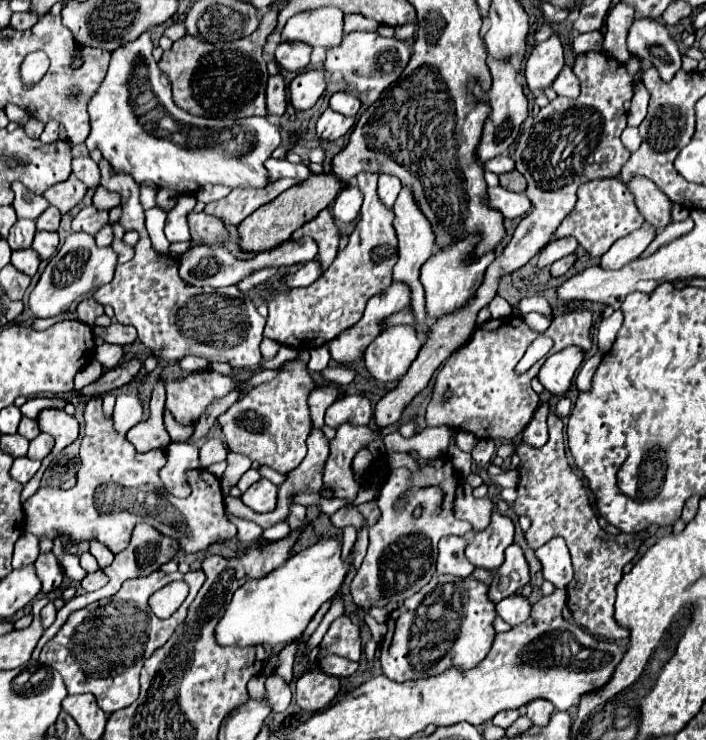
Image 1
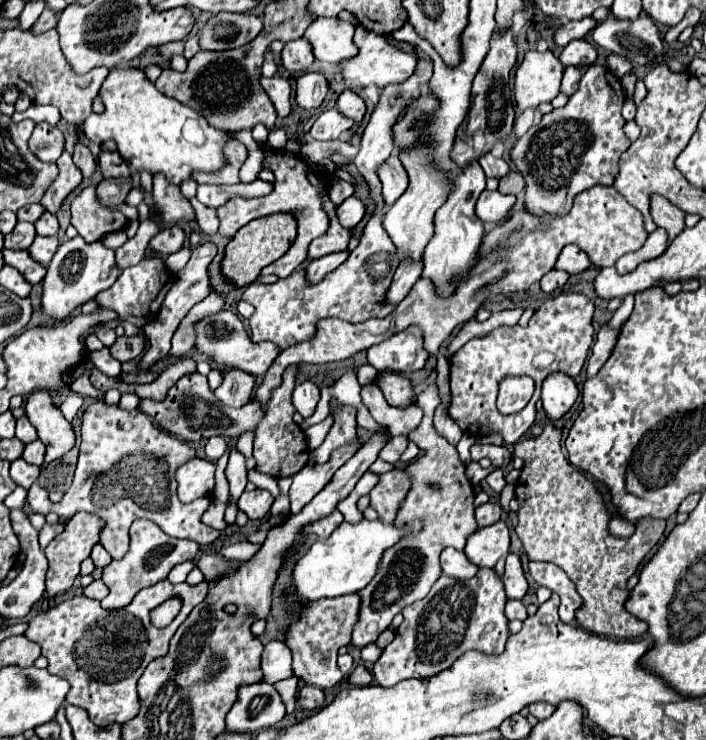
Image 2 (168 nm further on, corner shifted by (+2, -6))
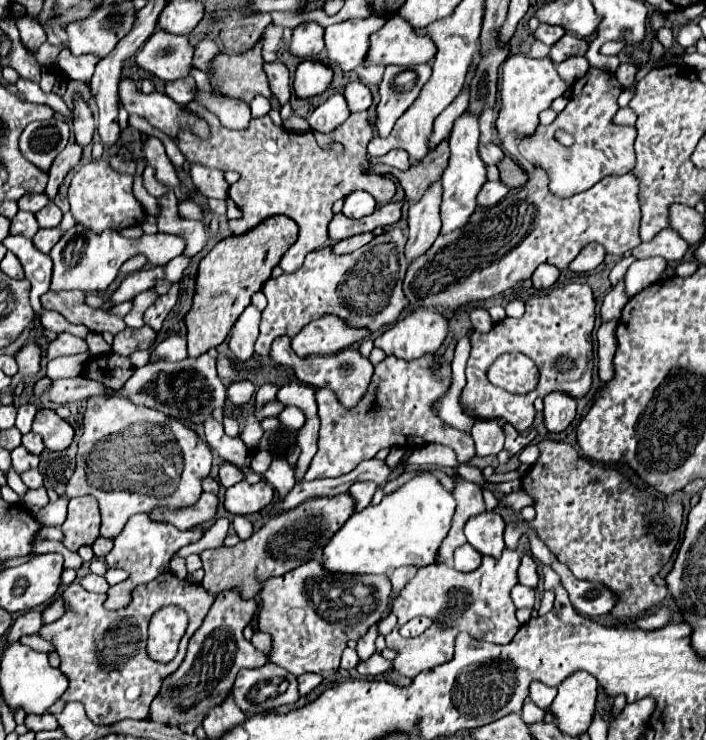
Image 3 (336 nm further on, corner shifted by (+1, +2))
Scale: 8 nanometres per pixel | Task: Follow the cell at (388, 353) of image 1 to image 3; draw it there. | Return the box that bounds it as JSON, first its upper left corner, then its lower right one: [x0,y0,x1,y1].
[375,310,447,360]

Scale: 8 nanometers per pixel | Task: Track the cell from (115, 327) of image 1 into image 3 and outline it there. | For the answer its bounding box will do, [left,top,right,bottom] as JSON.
[113,326,155,356]

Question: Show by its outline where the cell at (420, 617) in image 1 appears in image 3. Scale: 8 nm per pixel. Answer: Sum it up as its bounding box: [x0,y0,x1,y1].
[385,550,521,678]

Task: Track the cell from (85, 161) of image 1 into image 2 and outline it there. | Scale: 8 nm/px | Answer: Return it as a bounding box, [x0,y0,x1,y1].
[74,144,96,178]

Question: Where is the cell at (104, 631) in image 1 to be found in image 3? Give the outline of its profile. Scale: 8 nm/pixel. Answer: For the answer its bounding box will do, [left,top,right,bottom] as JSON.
[39,572,215,724]

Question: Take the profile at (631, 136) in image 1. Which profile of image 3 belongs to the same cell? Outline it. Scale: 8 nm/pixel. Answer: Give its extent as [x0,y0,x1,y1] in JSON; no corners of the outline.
[613,108,637,126]

